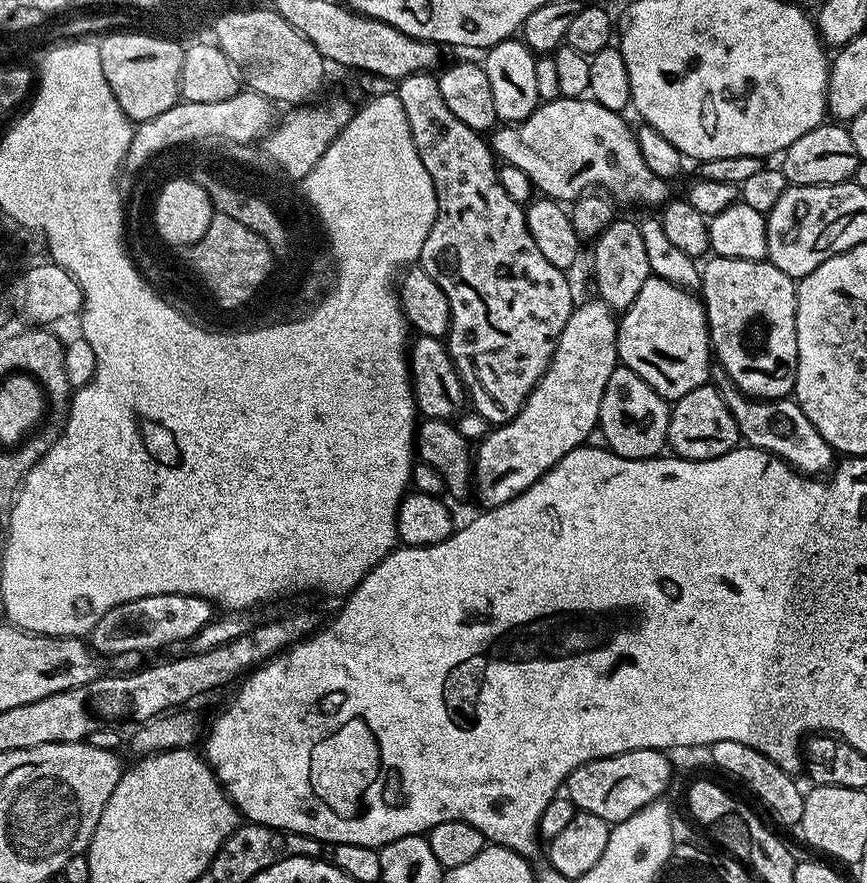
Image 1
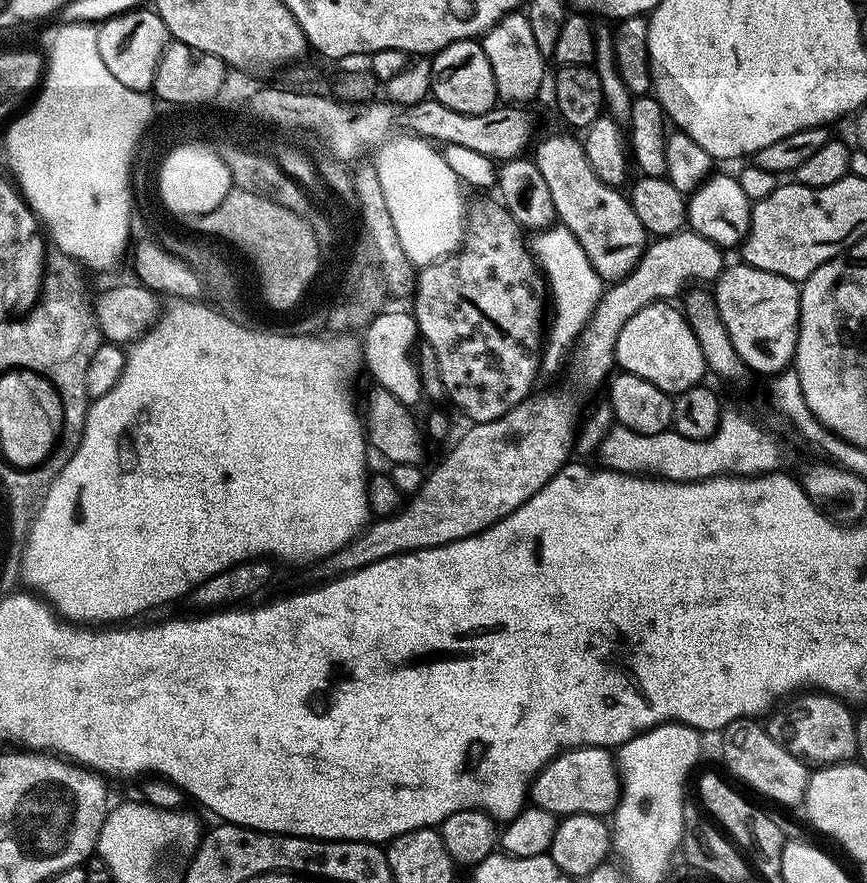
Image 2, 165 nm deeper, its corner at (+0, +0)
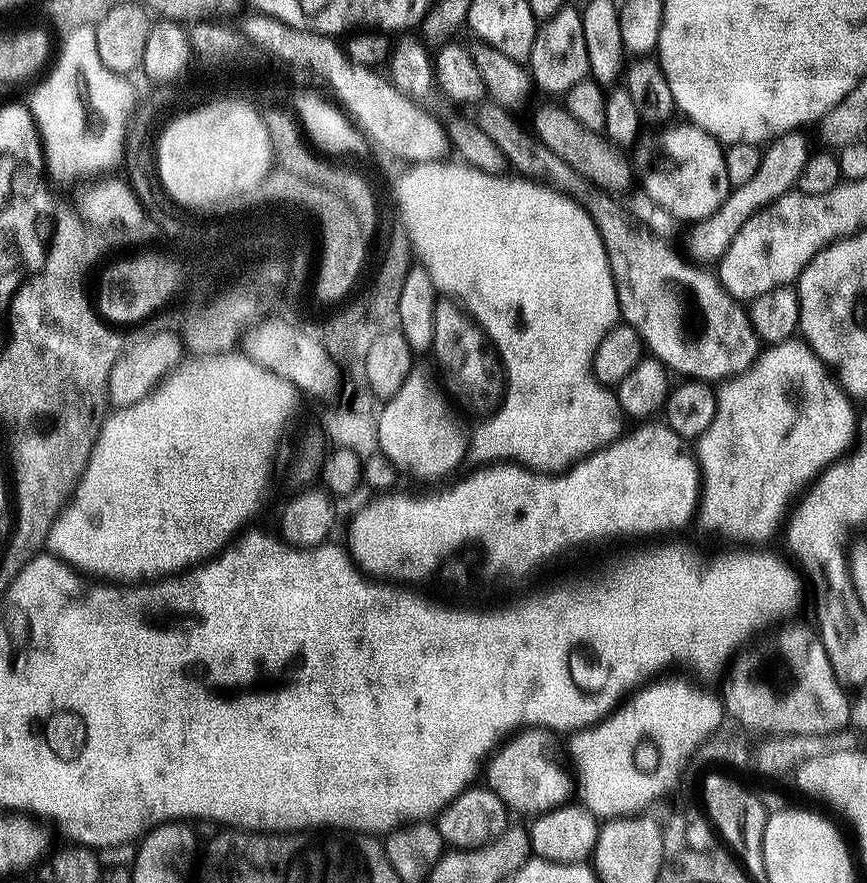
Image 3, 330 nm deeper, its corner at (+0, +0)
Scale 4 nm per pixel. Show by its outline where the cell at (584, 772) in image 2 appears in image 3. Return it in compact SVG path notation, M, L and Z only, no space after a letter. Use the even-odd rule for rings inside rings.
M545 729L521 730L506 740L487 761L487 787L496 792L502 803L513 813L525 812L528 818L535 818L542 812L552 812L555 808L563 808L573 799L573 773L567 763L564 765L548 749L548 739L550 736Z

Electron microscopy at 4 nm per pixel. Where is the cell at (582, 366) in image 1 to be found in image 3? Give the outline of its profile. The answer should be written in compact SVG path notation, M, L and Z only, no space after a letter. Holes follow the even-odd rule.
M803 131L788 132L785 136L777 136L763 149L760 165L754 178L746 182L746 186L732 188L728 197L722 202L719 210L710 218L695 221L684 240L683 251L689 261L700 266L719 265L720 259L726 254L730 242L734 242L734 234L746 226L746 222L754 214L761 212L767 204L782 198L787 192L793 191L798 182L798 174L802 174L802 166L806 166L810 155L810 147L804 142Z

